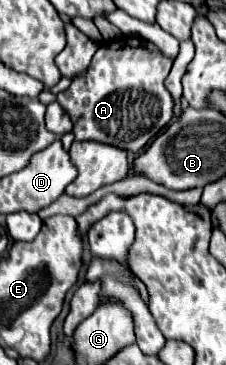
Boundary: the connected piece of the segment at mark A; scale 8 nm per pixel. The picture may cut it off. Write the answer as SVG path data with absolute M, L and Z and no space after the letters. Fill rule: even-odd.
M120 38L100 44L88 72L76 76L68 90L58 94L58 104L68 112L76 140L96 140L140 152L174 118L174 98L164 88L172 60L142 38Z

